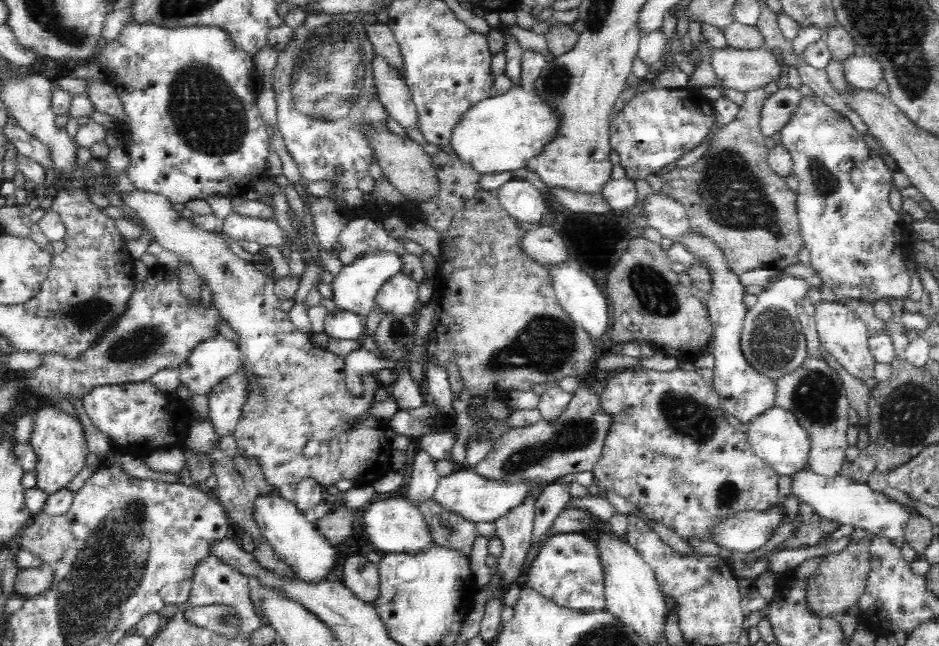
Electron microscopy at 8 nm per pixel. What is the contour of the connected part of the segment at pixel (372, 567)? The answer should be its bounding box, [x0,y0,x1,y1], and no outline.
[342,555,380,604]

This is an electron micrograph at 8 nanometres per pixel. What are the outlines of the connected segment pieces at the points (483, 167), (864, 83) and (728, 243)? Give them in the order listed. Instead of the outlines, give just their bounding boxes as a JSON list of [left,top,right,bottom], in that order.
[[450,86,558,177],[841,54,883,89],[659,89,805,276]]

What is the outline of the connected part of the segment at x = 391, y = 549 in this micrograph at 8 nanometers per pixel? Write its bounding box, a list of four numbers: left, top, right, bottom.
[362,497,433,555]

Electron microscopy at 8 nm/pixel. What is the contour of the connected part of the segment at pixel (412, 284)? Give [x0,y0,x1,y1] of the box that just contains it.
[375,273,420,315]

